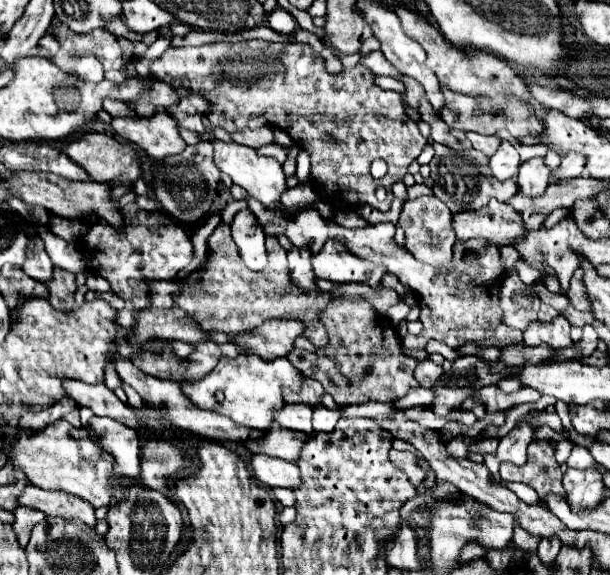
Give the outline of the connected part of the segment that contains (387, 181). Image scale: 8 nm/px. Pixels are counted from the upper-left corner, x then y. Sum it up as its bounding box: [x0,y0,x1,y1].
[150,41,428,211]

